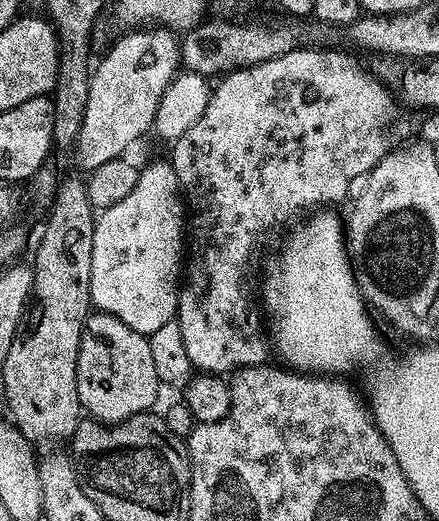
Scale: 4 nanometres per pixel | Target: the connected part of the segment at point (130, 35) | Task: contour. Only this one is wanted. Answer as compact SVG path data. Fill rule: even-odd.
M140 27L134 28L132 31L126 32L126 37L121 37L113 46L109 49L109 54L102 59L101 62L96 62L95 68L92 70L90 79L89 79L89 94L87 95L87 105L85 115L83 117L83 123L79 135L77 136L77 145L80 148L89 149L89 153L93 159L101 159L107 161L116 161L122 155L125 155L125 152L144 135L145 132L153 129L153 120L156 117L156 112L159 111L160 100L163 99L164 92L167 91L168 85L172 83L174 77L178 74L179 70L182 68L181 63L181 42L179 40L178 34L170 28L164 27Z

